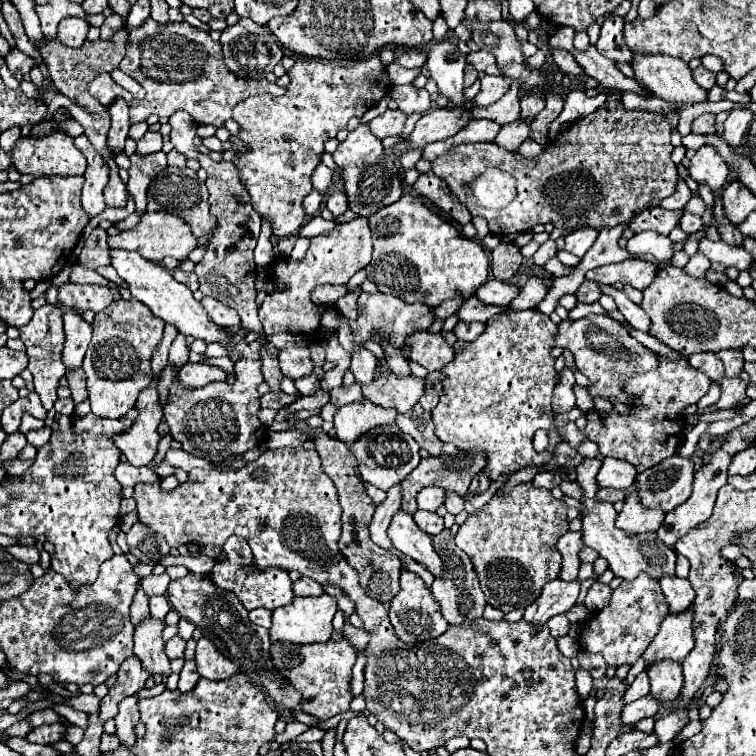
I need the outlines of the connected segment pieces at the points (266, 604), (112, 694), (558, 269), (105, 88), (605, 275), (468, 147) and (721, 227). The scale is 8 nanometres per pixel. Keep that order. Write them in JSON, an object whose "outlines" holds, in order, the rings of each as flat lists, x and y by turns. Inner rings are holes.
{"outlines":[[[230,536,224,542,222,550,224,550,224,562,216,562,208,578,222,590,234,592,246,610,254,610,254,608,274,610,292,602,294,594,292,594,292,580,288,578,288,572,286,570,256,570,256,566,252,566,252,550,244,538]],[[136,656,128,658,120,670,118,670,118,680,116,684,110,688,110,692,102,698,100,702,100,720,106,722,110,718,116,716,116,710,118,710,118,704,126,698,126,696,132,696,136,692,140,692,144,688,144,682,148,680,150,676,146,674,144,666,140,666,140,660]],[[550,258,542,268,544,268,550,276,566,276,568,272,572,272,572,268,566,268,564,264,560,264,558,258]],[[94,78,94,80,88,84,88,92,90,92,92,96,96,96,96,100,98,100,102,106,106,106,106,108,110,108,110,104,112,104,114,100,118,100,118,98,126,100,126,104,128,104,128,96,130,96,126,90,122,90,122,88,116,86,114,82,100,82,98,78]],[[624,260,618,264,606,264,600,268,594,268,586,274,588,280,600,282,600,284,630,284,638,290,644,290,652,284,652,280,656,278,658,268,650,262,642,262,642,260]],[[608,92,608,100,596,112,560,132,536,160,528,160,518,152,488,142,460,144,438,156,432,162,432,172,450,186,452,194,470,210,472,216,486,218,490,232,496,236,528,232,534,224,554,224,564,232,572,232,576,226,590,226,596,230,618,226,646,202,668,198,676,190,678,180,676,166,670,160,674,148,670,144,672,126,668,118,664,114,628,110,620,96,622,92],[642,130,648,132,646,138,642,138]],[[716,198,714,202,714,220,716,220,716,228,720,232,720,238,726,242,726,244,732,244,732,246,742,246,742,240,744,240,744,234,732,224,728,222,728,218,724,218,724,208,722,208,722,198]]]}

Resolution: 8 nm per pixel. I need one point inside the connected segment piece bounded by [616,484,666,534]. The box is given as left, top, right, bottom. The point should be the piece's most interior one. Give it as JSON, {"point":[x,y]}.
{"point":[635,518]}

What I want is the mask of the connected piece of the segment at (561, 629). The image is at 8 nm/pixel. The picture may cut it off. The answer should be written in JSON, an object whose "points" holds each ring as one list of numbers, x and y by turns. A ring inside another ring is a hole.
{"points":[[562,614,562,616,554,616,554,618,550,618,548,628,550,628,550,632,552,632,554,638,558,638,558,636,566,636,568,630,570,630,570,622,568,622,566,614]]}

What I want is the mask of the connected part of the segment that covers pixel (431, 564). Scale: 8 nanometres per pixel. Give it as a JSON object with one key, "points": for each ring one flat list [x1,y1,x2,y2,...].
{"points":[[398,510,388,526,388,538,394,542,396,550,424,564,434,576,442,576,442,560,432,546,432,536,416,526,412,514]]}

